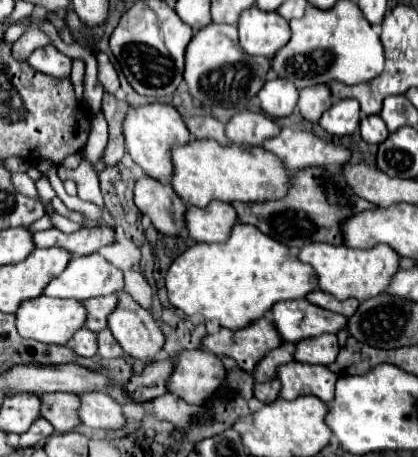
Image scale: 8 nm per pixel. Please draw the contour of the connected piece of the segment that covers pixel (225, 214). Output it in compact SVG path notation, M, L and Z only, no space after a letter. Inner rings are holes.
M210 202L206 208L188 206L186 212L186 226L188 236L196 242L222 242L228 240L234 224L236 224L236 210L232 204L226 202Z

